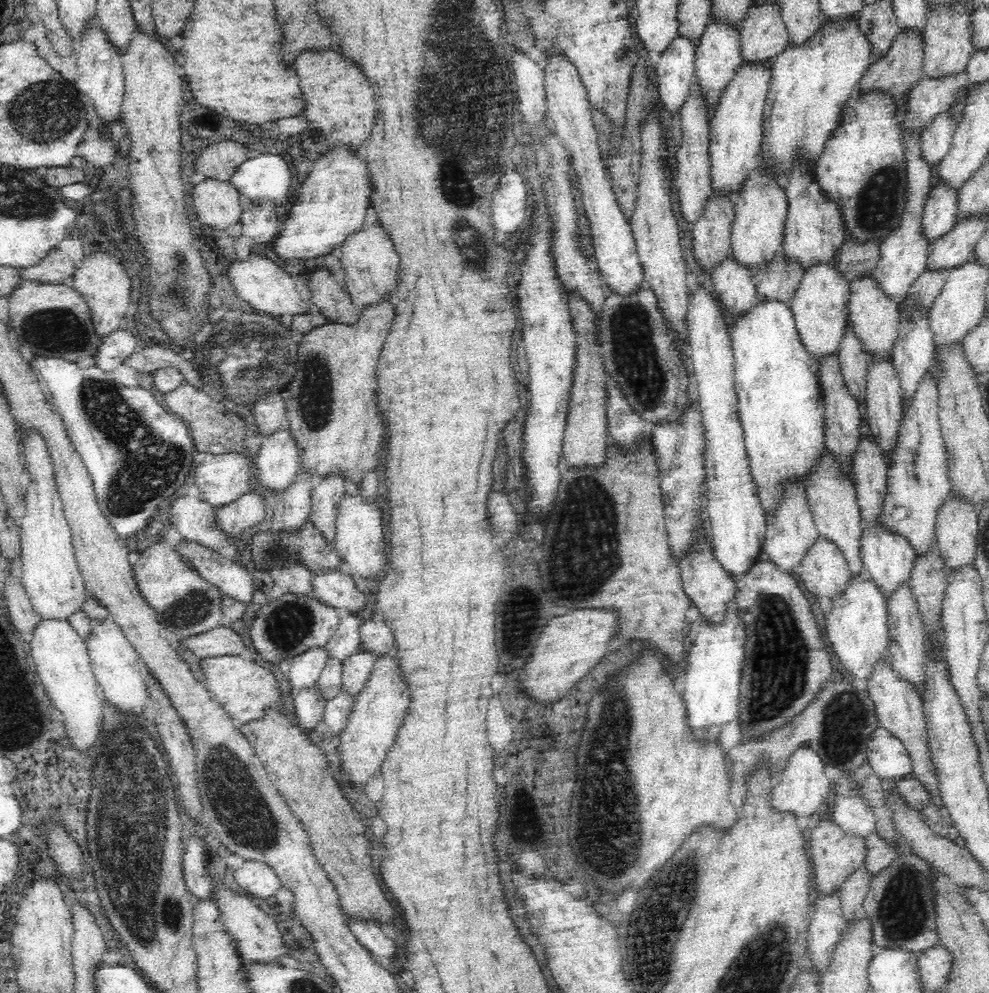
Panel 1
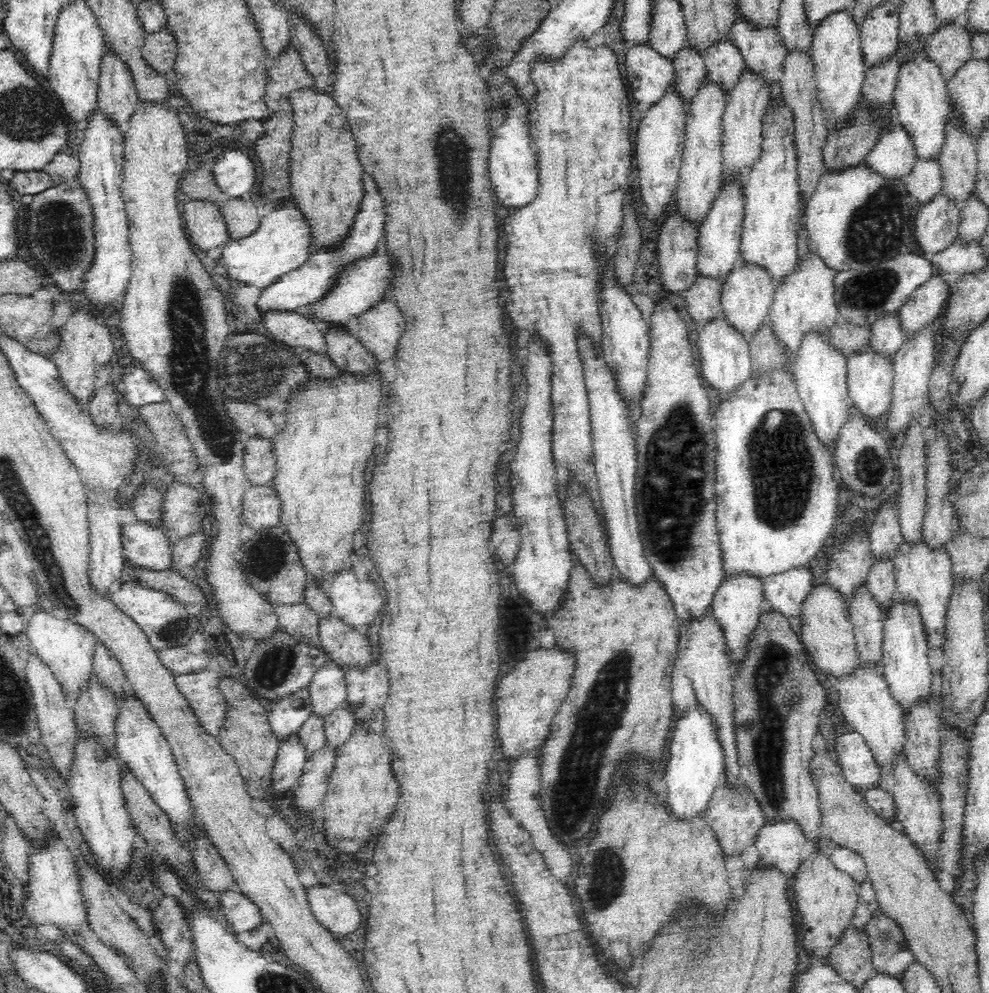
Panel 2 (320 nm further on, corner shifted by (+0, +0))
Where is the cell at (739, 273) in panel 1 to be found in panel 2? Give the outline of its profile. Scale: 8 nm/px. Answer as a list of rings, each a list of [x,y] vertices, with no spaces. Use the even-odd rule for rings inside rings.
[[[722,308],[711,319],[700,325],[697,346],[699,348],[701,375],[710,386],[718,390],[720,399],[724,400],[732,388],[751,375],[750,338],[752,334],[738,331],[736,327],[732,326],[732,323],[728,321],[726,311]]]

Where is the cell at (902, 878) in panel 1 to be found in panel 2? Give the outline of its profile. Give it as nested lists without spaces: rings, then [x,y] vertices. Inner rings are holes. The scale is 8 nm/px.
[[[880,907],[865,924],[864,930],[870,940],[875,971],[902,976],[904,969],[915,961],[915,955],[904,939],[902,925],[882,912]]]

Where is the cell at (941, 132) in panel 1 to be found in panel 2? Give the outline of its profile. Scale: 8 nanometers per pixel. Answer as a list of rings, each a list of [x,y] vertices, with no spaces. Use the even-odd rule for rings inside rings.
[[[917,157],[912,170],[906,175],[906,189],[918,203],[926,204],[941,191],[942,165],[939,157]]]

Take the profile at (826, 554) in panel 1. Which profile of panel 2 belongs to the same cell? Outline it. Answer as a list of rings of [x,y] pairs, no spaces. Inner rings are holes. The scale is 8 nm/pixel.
[[[830,583],[816,584],[809,588],[802,601],[797,630],[812,657],[814,667],[826,676],[838,678],[858,664],[857,642],[853,633],[853,622],[849,611],[849,600]]]

